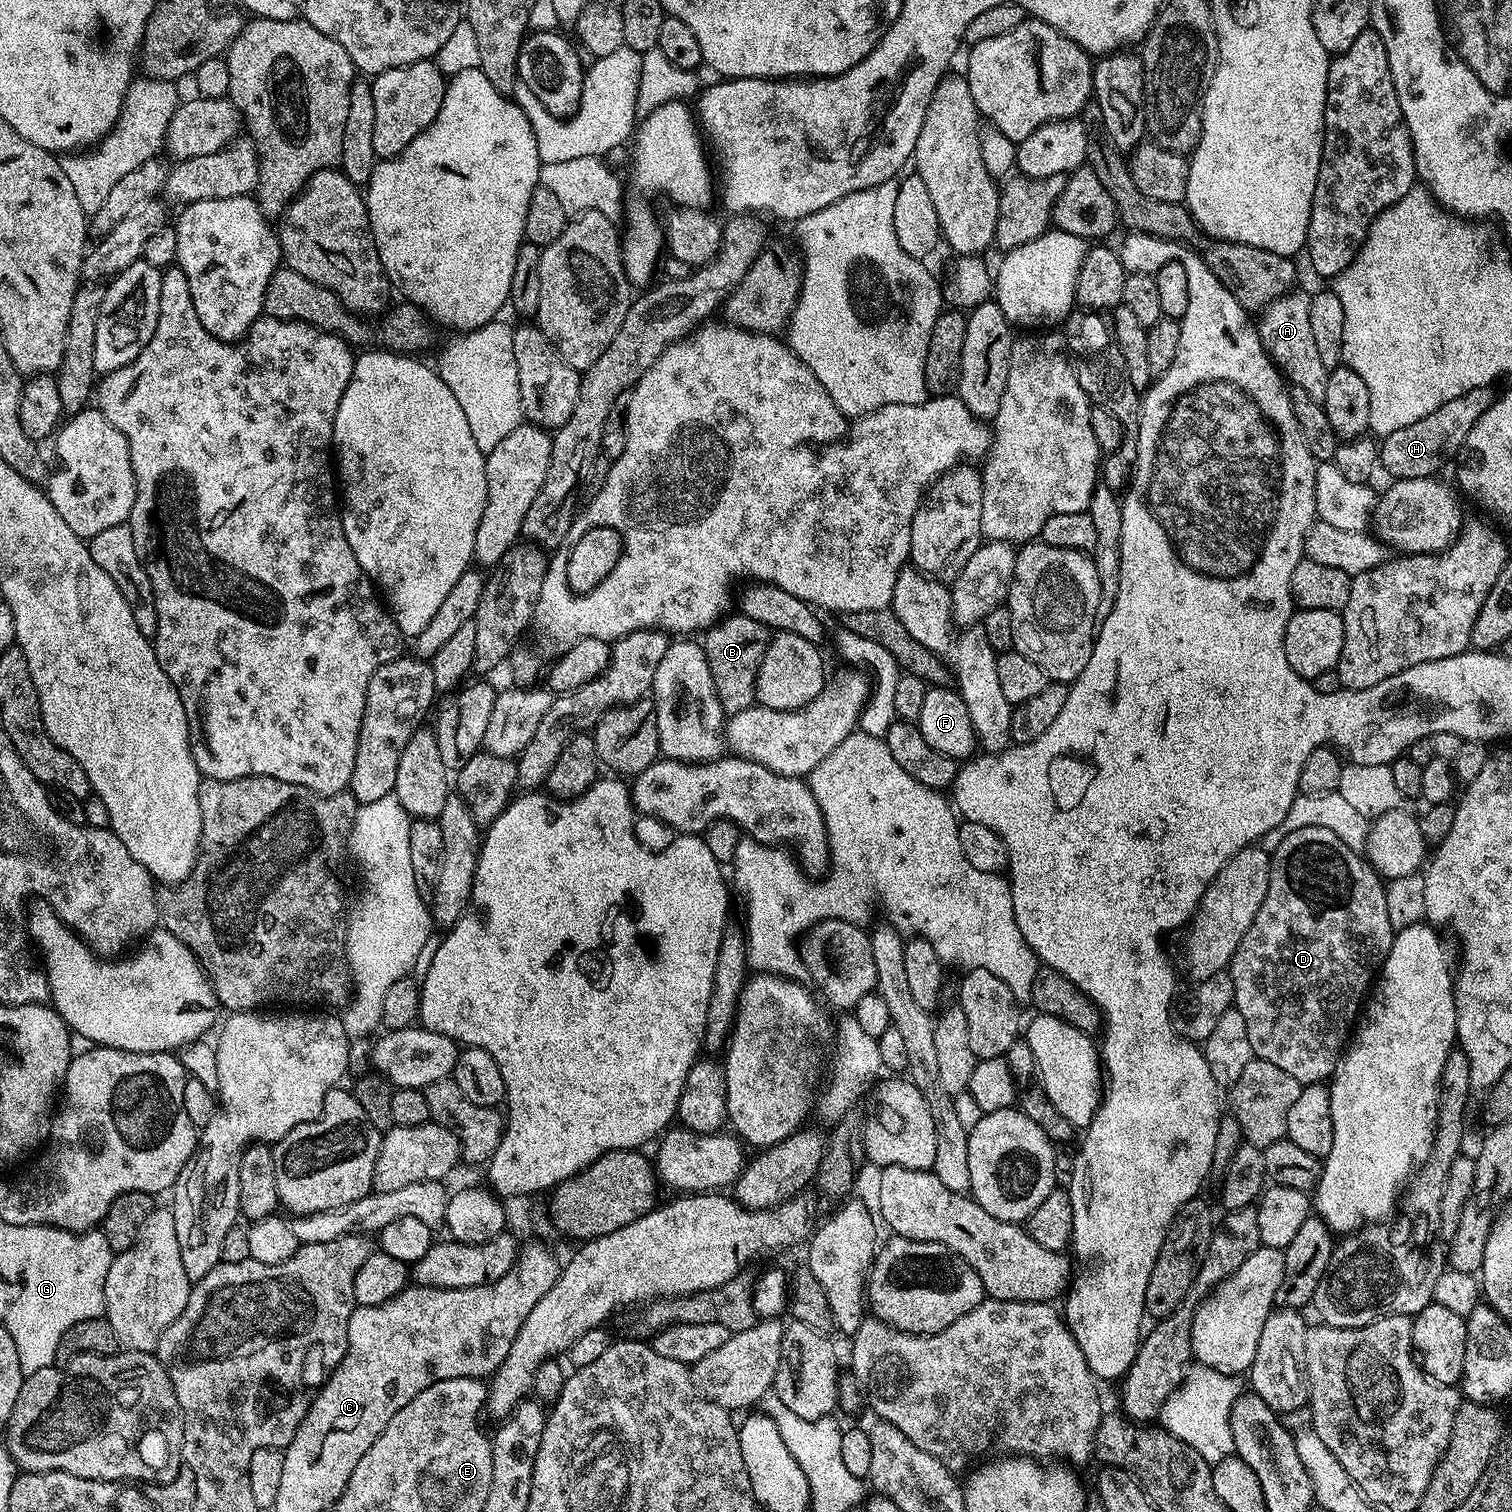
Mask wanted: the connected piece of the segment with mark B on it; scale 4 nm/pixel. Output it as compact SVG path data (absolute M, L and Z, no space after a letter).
M739 614L725 615L703 633L702 647L706 662L710 666L716 692L720 696L720 705L728 716L756 704L756 679L772 637L773 633L766 626L762 626L762 622L754 622L754 618Z

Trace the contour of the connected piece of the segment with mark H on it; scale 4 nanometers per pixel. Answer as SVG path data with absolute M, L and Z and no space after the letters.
M1491 387L1466 390L1466 394L1458 394L1446 406L1438 406L1434 414L1426 414L1426 418L1418 418L1414 426L1402 426L1402 430L1394 430L1394 434L1383 437L1379 441L1378 464L1389 472L1389 477L1397 480L1406 478L1422 478L1423 476L1436 476L1439 468L1447 460L1457 459L1460 447L1465 444L1470 429L1486 410L1490 410L1494 399Z

